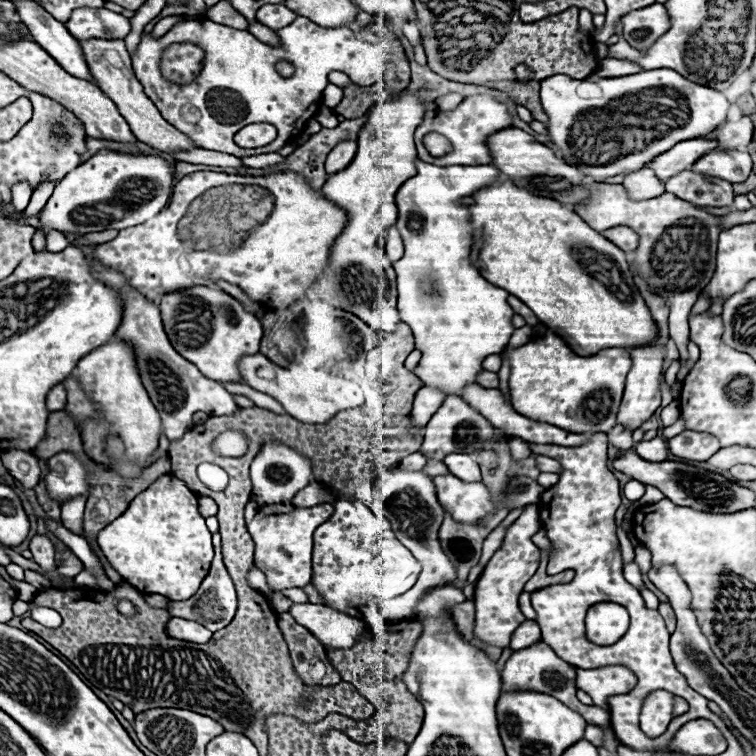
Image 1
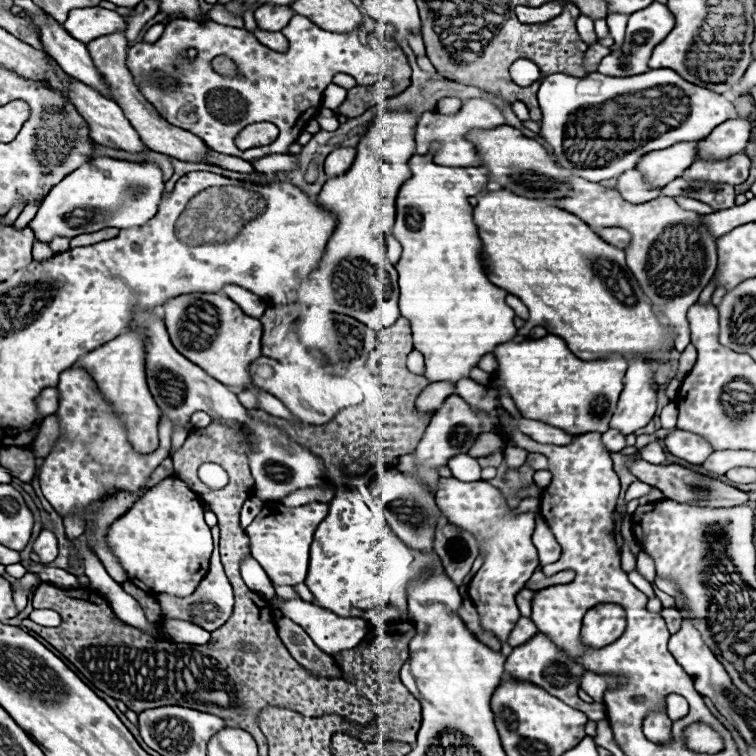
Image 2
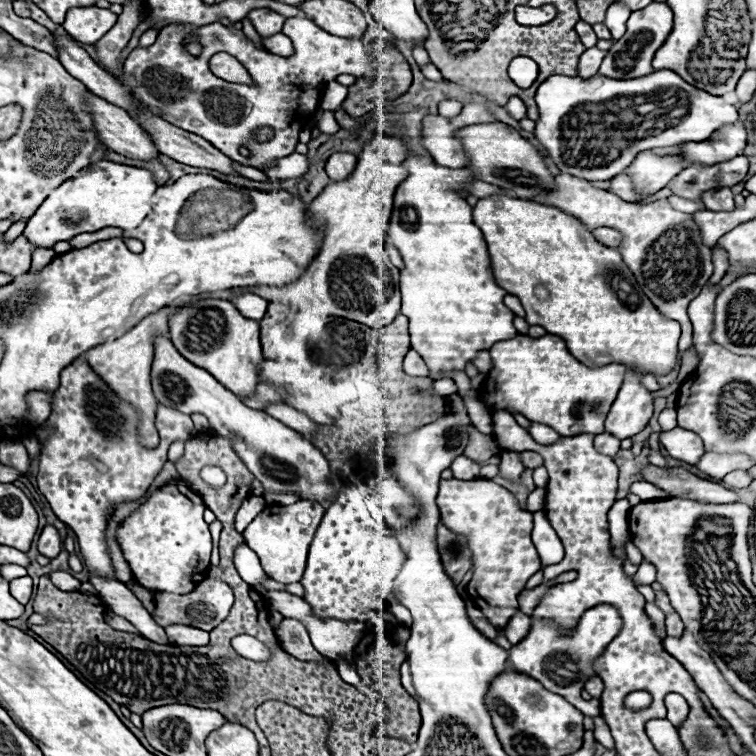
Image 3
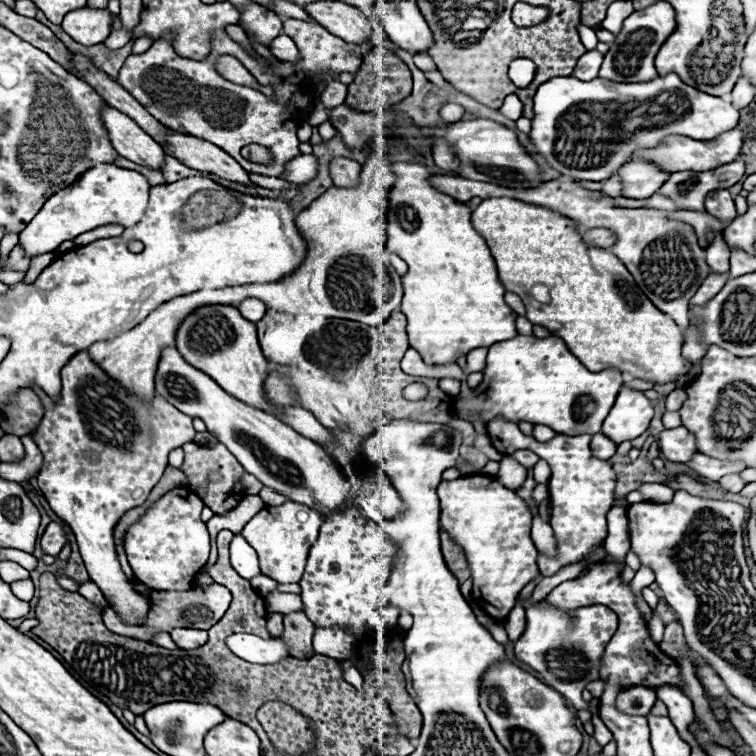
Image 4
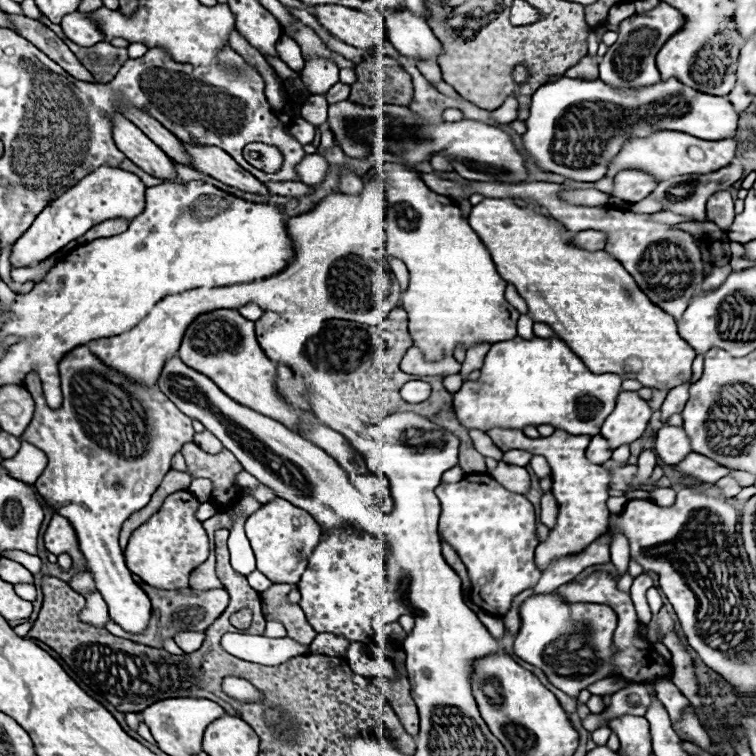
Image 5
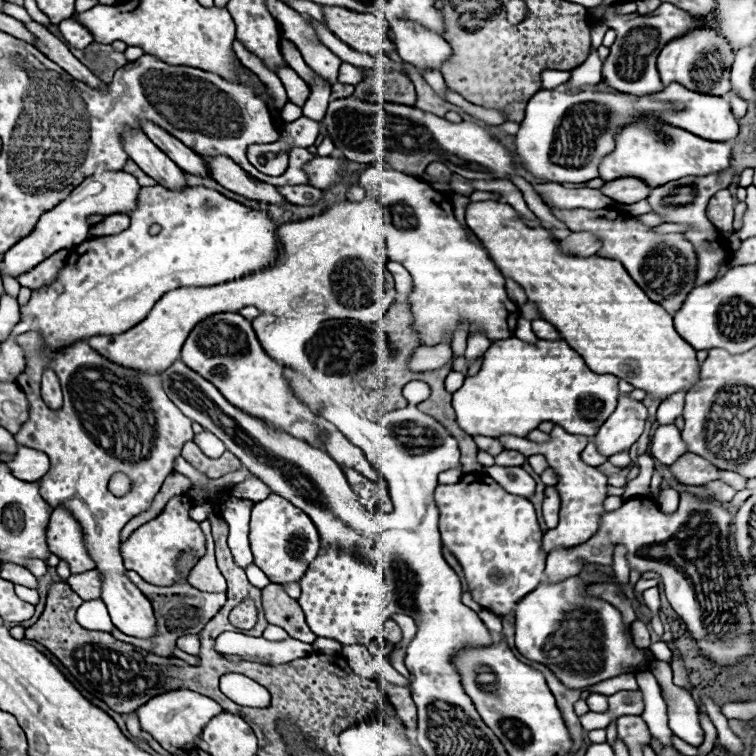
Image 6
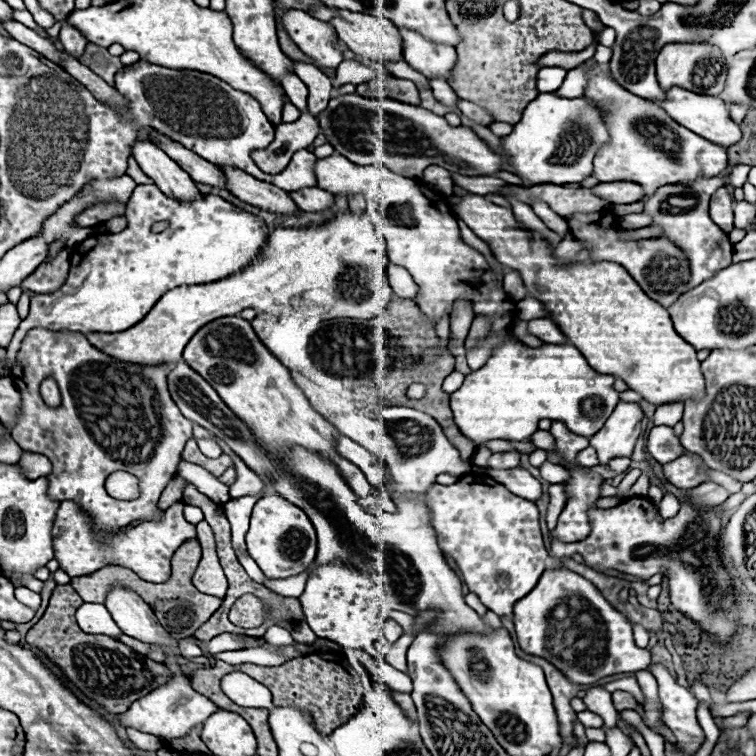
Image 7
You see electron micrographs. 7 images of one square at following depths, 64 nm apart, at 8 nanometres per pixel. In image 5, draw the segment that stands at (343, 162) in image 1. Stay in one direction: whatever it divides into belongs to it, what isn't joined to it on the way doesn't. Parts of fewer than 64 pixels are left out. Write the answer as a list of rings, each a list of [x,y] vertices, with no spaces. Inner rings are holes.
[[[342,168],[340,170],[340,192],[346,192],[346,194],[362,192],[362,178],[354,170]]]

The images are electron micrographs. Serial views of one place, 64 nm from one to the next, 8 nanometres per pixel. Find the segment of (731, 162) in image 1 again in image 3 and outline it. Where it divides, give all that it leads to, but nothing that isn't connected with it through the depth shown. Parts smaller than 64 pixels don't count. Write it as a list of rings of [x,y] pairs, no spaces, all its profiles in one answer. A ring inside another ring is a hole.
[[[736,156],[728,162],[718,162],[712,166],[692,164],[684,168],[672,182],[670,188],[676,196],[700,202],[700,194],[718,186],[736,186],[746,180],[748,160],[746,156]]]

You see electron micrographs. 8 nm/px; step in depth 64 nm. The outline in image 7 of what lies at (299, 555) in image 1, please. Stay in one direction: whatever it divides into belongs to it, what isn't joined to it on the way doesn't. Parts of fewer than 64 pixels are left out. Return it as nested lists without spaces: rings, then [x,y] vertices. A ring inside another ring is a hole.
[[[268,494],[254,504],[246,532],[248,554],[262,568],[266,578],[286,578],[304,572],[316,558],[316,530],[308,516],[278,494]]]

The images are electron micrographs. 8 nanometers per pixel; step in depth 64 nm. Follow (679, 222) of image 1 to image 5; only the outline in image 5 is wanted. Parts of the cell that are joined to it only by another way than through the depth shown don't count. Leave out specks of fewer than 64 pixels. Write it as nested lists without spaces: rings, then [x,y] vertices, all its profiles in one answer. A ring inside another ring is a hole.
[[[424,174],[424,182],[438,194],[446,194],[454,200],[468,200],[472,194],[482,196],[498,196],[498,198],[520,198],[526,204],[538,204],[544,206],[556,220],[560,220],[568,230],[580,232],[580,230],[602,230],[608,234],[606,252],[612,254],[616,260],[622,262],[622,266],[634,276],[640,290],[664,312],[674,316],[676,320],[682,318],[682,314],[688,308],[688,302],[692,300],[698,284],[704,280],[704,262],[698,244],[694,242],[694,236],[670,226],[650,220],[650,214],[638,214],[632,210],[616,210],[608,204],[602,206],[582,206],[582,204],[570,204],[560,198],[560,190],[570,190],[566,184],[552,184],[552,182],[530,182],[530,184],[498,184],[498,182],[468,182],[458,184],[454,180],[446,180],[438,174]]]

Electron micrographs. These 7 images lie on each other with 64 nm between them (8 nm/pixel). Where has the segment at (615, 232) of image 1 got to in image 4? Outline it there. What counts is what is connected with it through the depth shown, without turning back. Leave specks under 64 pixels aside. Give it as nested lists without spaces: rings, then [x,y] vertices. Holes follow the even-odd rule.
[[[592,228],[592,230],[584,232],[584,240],[586,240],[588,244],[598,246],[598,248],[610,248],[610,246],[614,246],[616,236],[614,236],[614,232],[610,232],[608,228]]]

